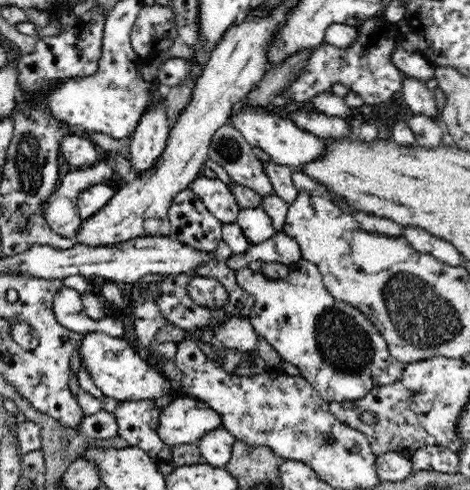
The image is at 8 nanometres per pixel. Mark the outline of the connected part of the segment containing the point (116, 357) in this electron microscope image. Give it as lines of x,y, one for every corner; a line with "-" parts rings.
88,333
79,345
79,354
83,369
107,398
114,398
120,402
155,400
167,393
179,392
178,387
147,361
128,340
104,333

